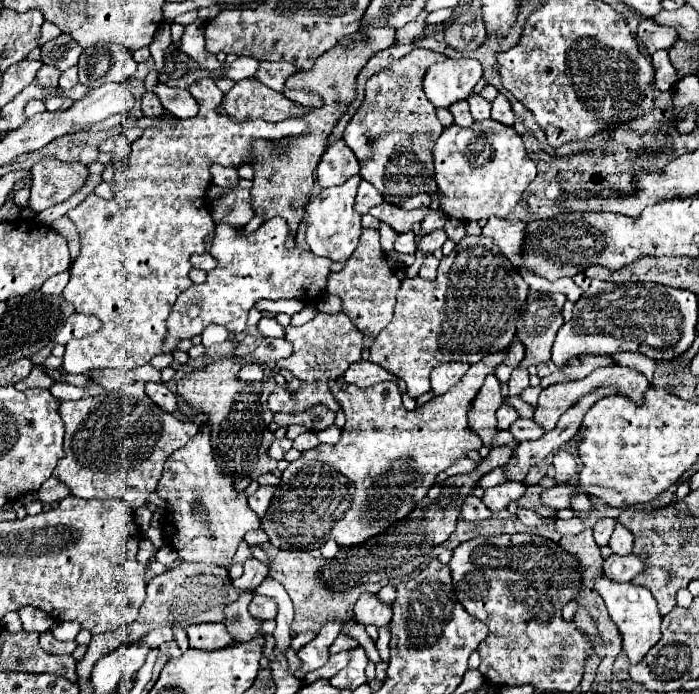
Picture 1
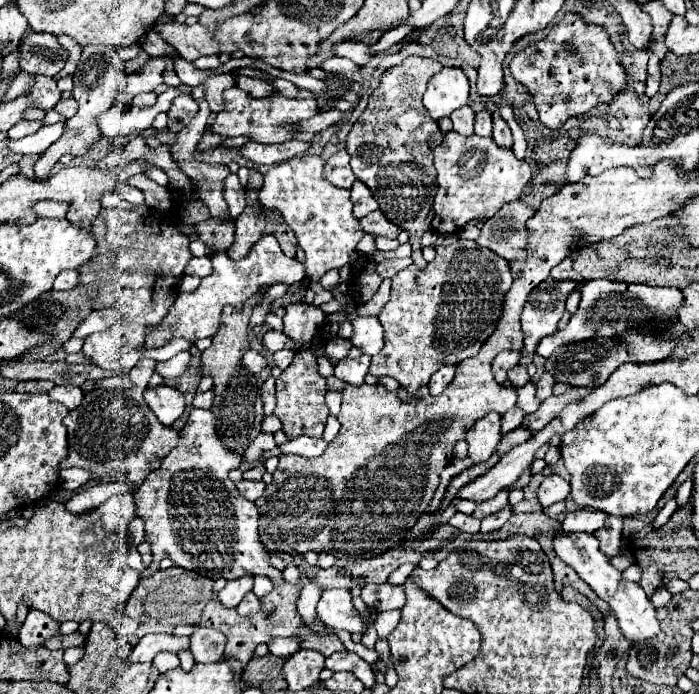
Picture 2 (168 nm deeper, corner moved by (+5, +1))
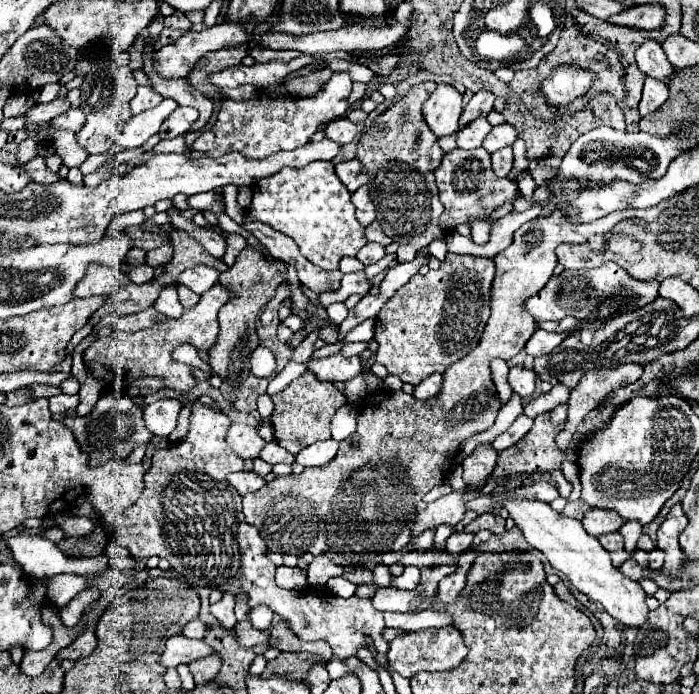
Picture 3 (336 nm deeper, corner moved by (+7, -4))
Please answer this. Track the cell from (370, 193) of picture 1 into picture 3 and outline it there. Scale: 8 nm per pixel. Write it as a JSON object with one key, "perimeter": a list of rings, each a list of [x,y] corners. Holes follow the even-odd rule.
{"perimeter":[[[362,185],[356,193],[352,193],[352,203],[356,207],[356,219],[360,221],[360,225],[368,227],[376,219],[376,209],[374,209],[374,203],[368,195],[366,185]]]}

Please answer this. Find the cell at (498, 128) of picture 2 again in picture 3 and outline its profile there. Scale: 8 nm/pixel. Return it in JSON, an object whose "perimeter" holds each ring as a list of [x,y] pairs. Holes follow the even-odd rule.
{"perimeter":[[[504,147],[492,155],[492,169],[498,177],[508,177],[512,169],[512,147]]]}

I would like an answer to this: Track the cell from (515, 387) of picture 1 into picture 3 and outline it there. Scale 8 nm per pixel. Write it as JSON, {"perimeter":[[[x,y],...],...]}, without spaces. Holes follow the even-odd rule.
{"perimeter":[[[524,365],[512,367],[508,373],[508,383],[520,397],[530,397],[536,389],[536,373]]]}

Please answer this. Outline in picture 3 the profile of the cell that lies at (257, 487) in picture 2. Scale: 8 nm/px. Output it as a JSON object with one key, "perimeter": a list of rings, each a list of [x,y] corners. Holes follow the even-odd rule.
{"perimeter":[[[254,471],[230,473],[230,475],[228,475],[228,481],[230,481],[230,485],[234,485],[234,487],[236,487],[236,491],[238,491],[240,495],[254,493],[254,491],[258,491],[258,489],[266,483],[266,481],[264,481],[264,477],[256,475]]]}

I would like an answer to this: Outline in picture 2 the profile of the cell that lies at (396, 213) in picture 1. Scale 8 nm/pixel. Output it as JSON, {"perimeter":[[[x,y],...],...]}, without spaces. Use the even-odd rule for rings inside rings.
{"perimeter":[[[380,210],[370,212],[368,216],[364,216],[360,220],[360,226],[364,232],[370,232],[374,236],[388,236],[388,238],[396,238],[400,234],[400,228],[394,222],[388,222],[384,218],[384,214]]]}

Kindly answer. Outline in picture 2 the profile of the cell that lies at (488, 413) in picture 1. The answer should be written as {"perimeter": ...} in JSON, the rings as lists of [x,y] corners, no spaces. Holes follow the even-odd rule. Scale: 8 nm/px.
{"perimeter":[[[486,414],[484,418],[480,418],[466,434],[466,442],[470,446],[468,456],[474,460],[474,464],[486,462],[494,454],[500,438],[502,438],[500,416]]]}

